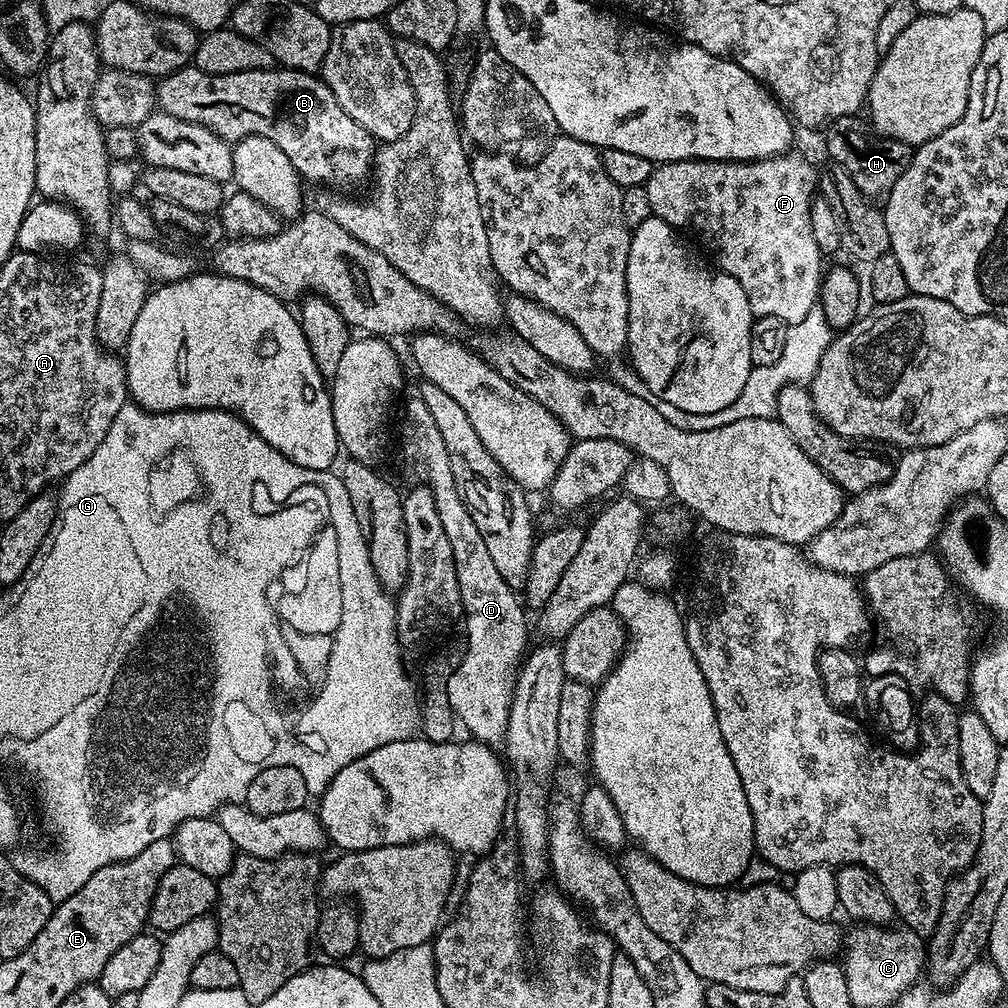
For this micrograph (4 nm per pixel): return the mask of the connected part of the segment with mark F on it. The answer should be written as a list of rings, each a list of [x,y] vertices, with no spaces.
[[[792,155],[774,156],[770,160],[679,160],[669,164],[656,164],[647,184],[644,185],[646,194],[650,194],[652,215],[662,218],[671,228],[681,233],[689,232],[690,235],[697,236],[704,243],[705,250],[716,259],[713,260],[715,267],[730,274],[730,278],[734,278],[738,286],[746,290],[746,302],[750,302],[753,317],[782,318],[782,322],[786,325],[802,322],[802,318],[806,318],[806,314],[810,314],[810,310],[817,307],[822,279],[822,267],[820,268],[822,254],[818,250],[818,242],[814,242],[814,230],[810,226],[810,210],[818,192],[818,172],[817,169],[812,169],[812,164],[806,157]]]

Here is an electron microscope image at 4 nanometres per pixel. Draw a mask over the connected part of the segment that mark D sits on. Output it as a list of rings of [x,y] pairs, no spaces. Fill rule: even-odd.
[[[412,398],[404,408],[404,417],[400,420],[400,444],[404,447],[405,458],[424,471],[423,483],[434,494],[434,506],[438,506],[442,530],[446,530],[446,538],[450,538],[454,550],[458,590],[464,607],[462,625],[468,649],[464,657],[459,657],[449,676],[449,706],[455,719],[461,725],[464,723],[473,741],[496,746],[503,741],[518,669],[529,647],[528,620],[524,617],[526,608],[490,559],[486,542],[482,542],[482,534],[478,534],[478,526],[474,526],[474,518],[470,518],[470,510],[466,510],[458,494],[458,486],[454,486],[454,470],[450,470],[450,458],[446,458],[442,433],[438,426],[434,426],[434,417],[430,410],[426,410],[426,404],[418,398]]]

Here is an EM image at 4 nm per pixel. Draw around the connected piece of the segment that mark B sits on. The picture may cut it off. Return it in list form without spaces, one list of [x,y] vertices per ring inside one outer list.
[[[195,66],[179,68],[177,72],[172,72],[168,76],[163,77],[159,81],[156,90],[156,99],[158,101],[159,111],[170,114],[174,118],[182,118],[186,122],[194,122],[198,126],[206,126],[206,130],[210,130],[223,140],[235,142],[246,138],[247,136],[261,136],[262,138],[270,138],[270,142],[274,142],[274,146],[278,146],[278,150],[282,150],[282,154],[286,154],[286,158],[290,158],[290,162],[294,162],[296,171],[300,173],[305,181],[321,180],[324,184],[329,184],[332,188],[352,188],[355,184],[360,184],[369,179],[370,173],[374,168],[374,141],[372,136],[366,130],[362,130],[362,126],[358,126],[354,122],[354,118],[350,118],[350,114],[346,114],[346,110],[342,110],[342,106],[338,106],[338,100],[334,98],[334,94],[330,94],[330,90],[324,84],[323,79],[319,75],[311,72],[299,72],[293,68],[283,66],[273,66],[266,70],[248,70],[239,72],[238,74],[222,74],[221,76],[211,76]]]

